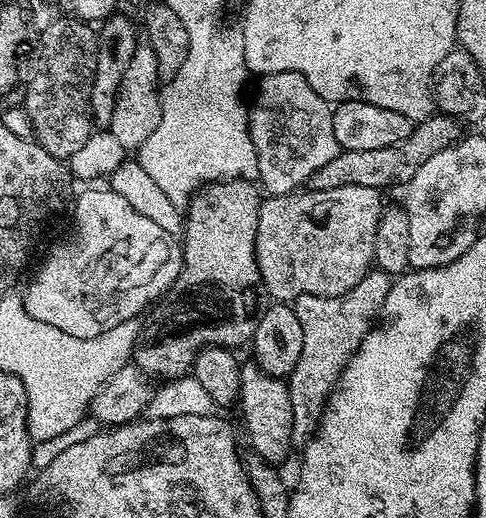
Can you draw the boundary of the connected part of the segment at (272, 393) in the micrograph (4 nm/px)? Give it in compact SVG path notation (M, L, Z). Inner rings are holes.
M247 361L239 369L240 396L237 405L242 406L242 418L246 421L246 438L257 457L265 462L279 464L290 454L290 446L295 445L292 426L292 405L287 383L273 378L258 367L257 362Z

